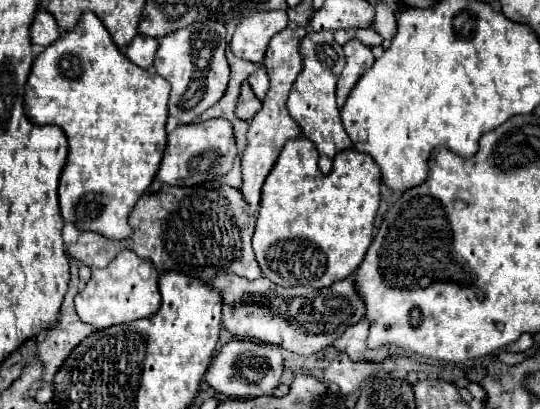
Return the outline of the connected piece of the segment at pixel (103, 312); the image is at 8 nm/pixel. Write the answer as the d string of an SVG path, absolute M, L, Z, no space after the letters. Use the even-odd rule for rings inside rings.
M122 250L106 268L94 268L92 278L86 288L76 294L74 304L82 322L94 326L96 330L104 330L114 324L134 322L138 318L148 318L160 308L160 292L158 292L158 270L150 264L150 260L140 258L132 250Z

